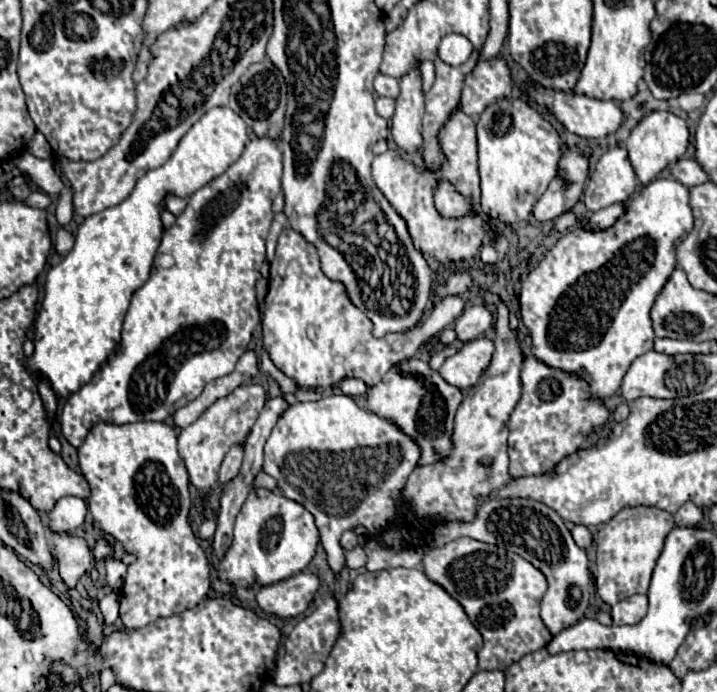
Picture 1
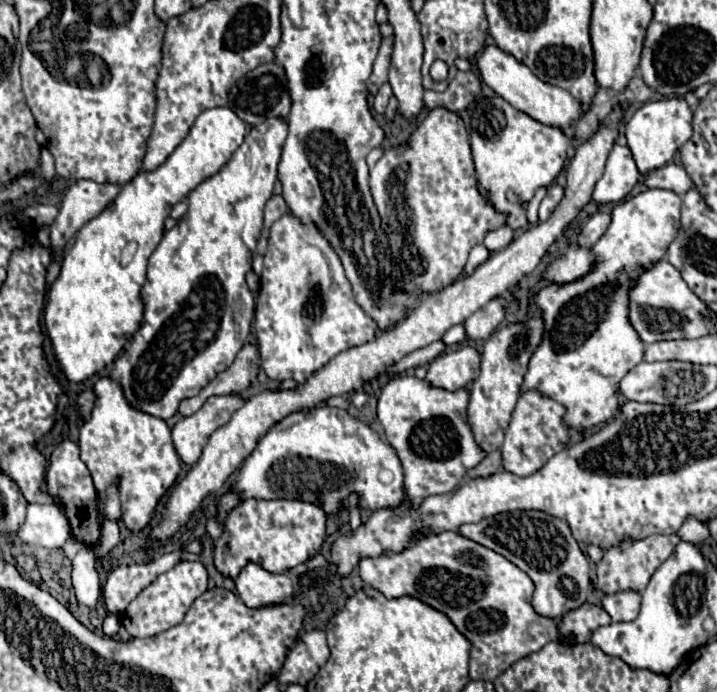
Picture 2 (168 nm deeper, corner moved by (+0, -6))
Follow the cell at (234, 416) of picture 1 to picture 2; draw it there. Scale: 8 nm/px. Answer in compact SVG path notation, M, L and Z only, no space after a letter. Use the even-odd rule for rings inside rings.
M210 396L196 414L180 418L172 428L172 440L182 462L188 466L196 464L208 436L226 424L230 414L242 404L244 400L238 396Z

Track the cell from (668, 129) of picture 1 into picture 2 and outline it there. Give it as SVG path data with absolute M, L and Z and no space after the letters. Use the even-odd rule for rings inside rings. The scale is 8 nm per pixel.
M684 98L646 102L630 116L626 124L626 138L640 174L646 174L654 168L660 168L672 162L672 156L678 152L678 148L692 136L690 122L692 122L692 110Z

